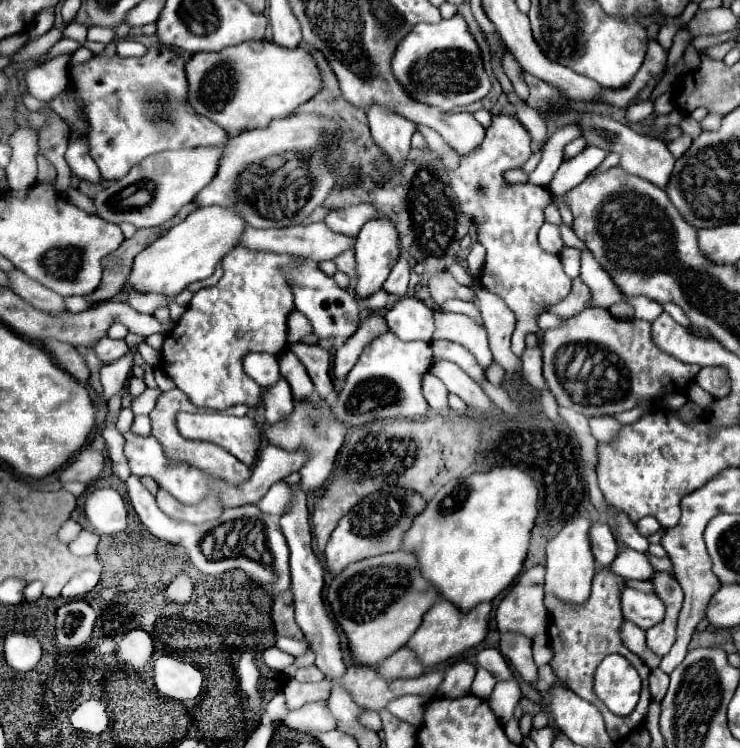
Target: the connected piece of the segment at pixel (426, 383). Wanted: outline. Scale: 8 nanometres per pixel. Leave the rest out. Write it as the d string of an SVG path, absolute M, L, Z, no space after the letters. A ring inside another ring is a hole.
M428 372L422 376L422 392L424 392L424 398L426 398L432 412L436 412L436 414L450 412L448 390L436 376L432 376Z

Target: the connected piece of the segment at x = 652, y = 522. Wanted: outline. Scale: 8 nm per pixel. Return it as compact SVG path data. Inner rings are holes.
M646 516L646 518L642 518L638 524L636 524L636 528L638 528L638 532L642 534L642 536L652 536L654 532L658 532L660 530L660 524L656 522L656 518L652 518L652 516Z

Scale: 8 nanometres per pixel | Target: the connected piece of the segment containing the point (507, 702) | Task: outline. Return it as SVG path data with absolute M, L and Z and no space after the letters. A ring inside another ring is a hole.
M506 680L506 682L498 682L488 704L492 706L496 718L506 724L512 716L514 716L514 708L520 702L520 688L518 688L518 680Z

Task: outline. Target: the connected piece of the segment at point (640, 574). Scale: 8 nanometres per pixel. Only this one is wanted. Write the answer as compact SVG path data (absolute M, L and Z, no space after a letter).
M626 548L626 550L618 550L618 556L616 556L616 562L612 562L610 566L616 574L624 576L624 578L630 578L630 580L650 580L654 578L656 570L652 568L650 560L646 554L640 554L632 548Z

